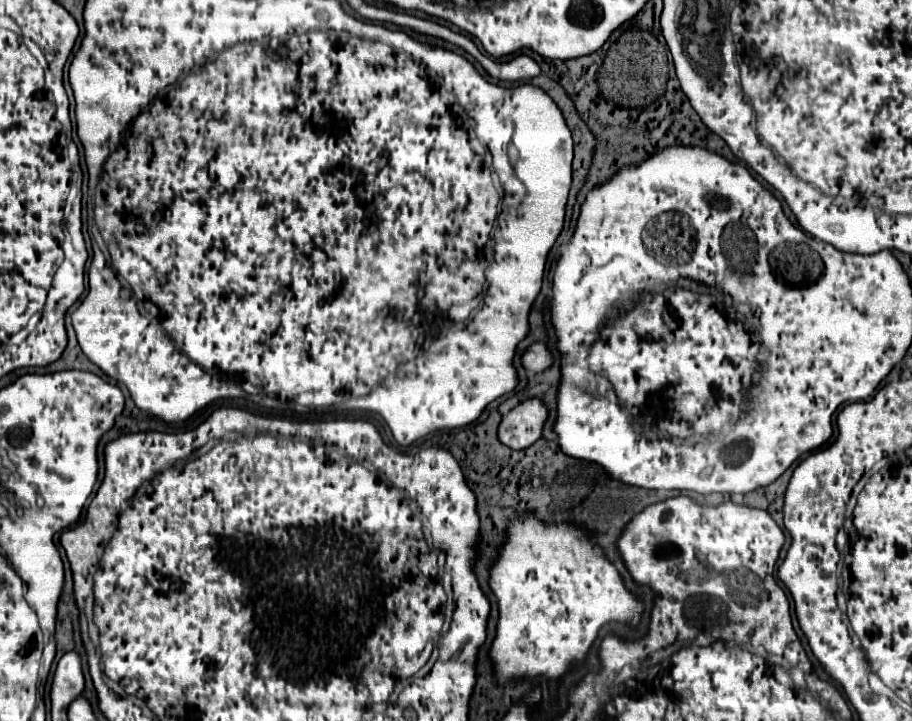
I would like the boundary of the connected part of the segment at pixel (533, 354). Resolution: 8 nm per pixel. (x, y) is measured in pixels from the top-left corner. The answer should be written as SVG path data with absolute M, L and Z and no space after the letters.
M532 343L522 355L522 367L526 371L540 373L552 365L552 355L548 353L544 343Z

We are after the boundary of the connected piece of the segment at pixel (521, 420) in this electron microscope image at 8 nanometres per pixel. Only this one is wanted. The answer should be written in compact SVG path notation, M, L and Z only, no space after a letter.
M526 399L516 405L498 425L498 439L510 449L526 449L542 435L548 411L540 399Z

